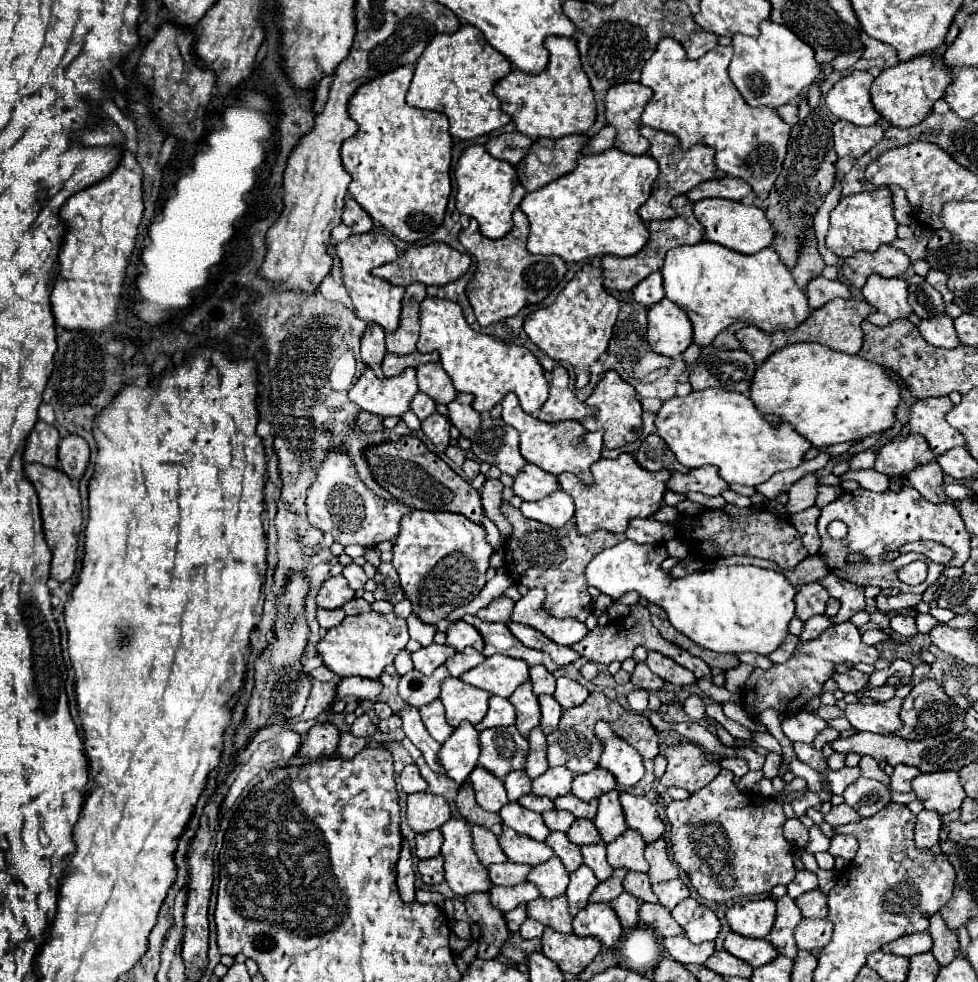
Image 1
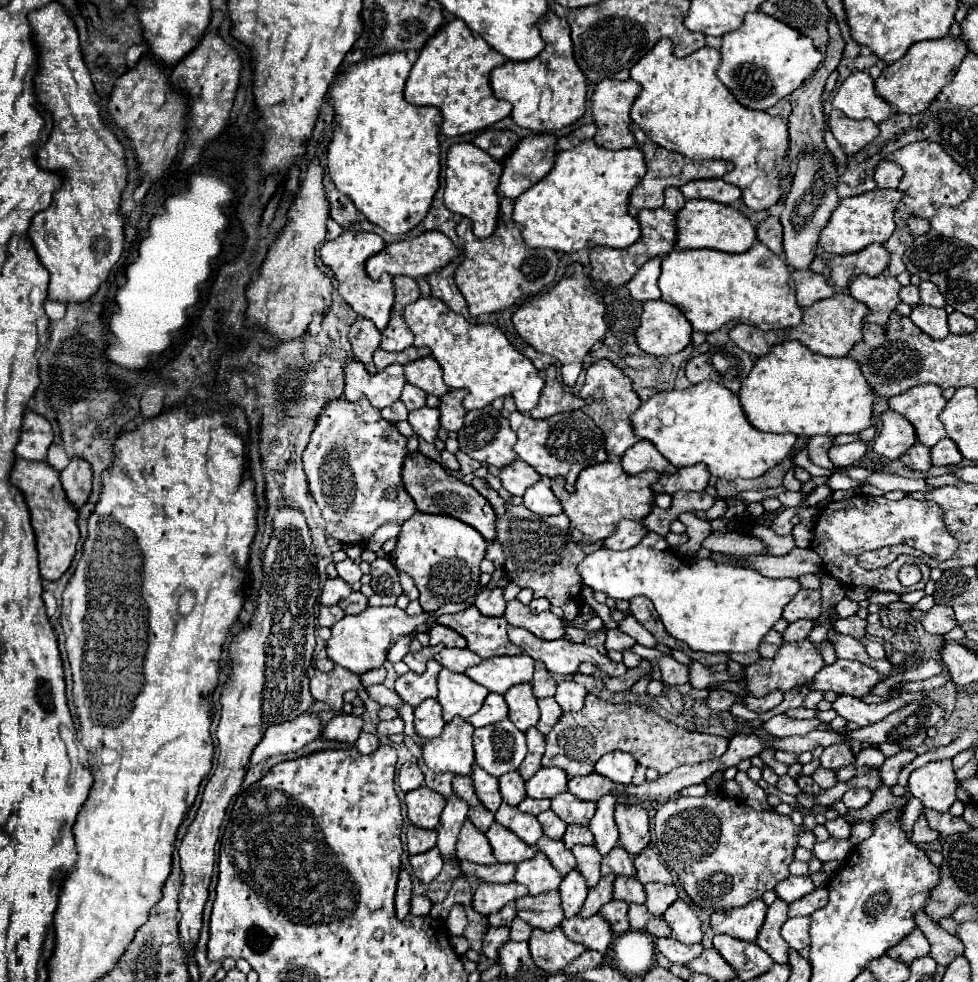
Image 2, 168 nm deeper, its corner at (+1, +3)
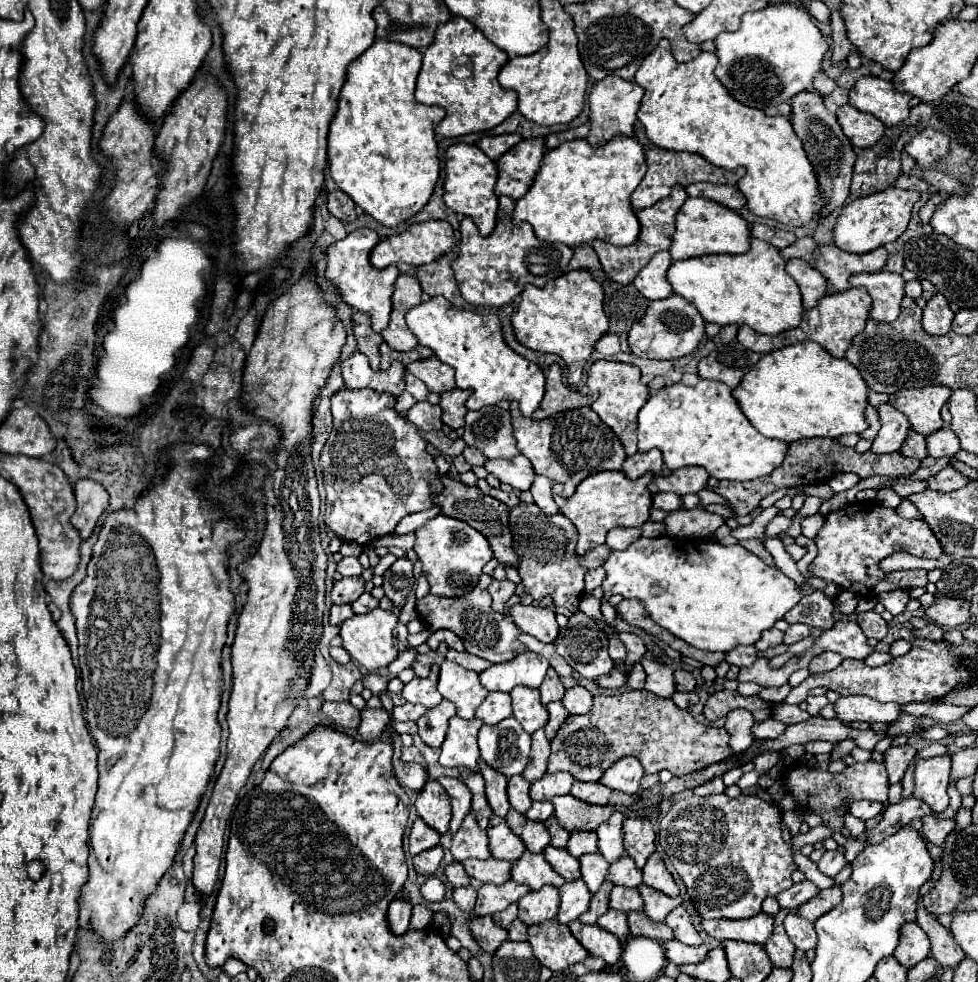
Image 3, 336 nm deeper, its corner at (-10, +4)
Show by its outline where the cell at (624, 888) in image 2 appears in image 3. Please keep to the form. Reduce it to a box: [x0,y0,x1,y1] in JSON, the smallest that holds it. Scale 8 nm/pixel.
[610,887,644,911]

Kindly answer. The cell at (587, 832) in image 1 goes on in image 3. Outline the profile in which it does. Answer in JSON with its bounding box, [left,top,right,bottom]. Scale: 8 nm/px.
[566,831,598,859]

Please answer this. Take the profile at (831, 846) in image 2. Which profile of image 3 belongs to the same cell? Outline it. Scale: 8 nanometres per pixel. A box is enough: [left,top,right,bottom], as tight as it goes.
[818,851,846,879]

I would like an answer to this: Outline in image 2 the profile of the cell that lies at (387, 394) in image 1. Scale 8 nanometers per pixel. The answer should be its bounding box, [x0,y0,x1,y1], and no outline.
[345,360,405,410]

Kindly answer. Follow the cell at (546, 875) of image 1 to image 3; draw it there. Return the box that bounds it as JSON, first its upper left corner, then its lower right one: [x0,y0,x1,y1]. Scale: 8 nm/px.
[510,851,564,889]

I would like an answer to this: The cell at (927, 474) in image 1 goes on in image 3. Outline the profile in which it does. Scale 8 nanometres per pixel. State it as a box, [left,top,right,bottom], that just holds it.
[900,431,926,459]

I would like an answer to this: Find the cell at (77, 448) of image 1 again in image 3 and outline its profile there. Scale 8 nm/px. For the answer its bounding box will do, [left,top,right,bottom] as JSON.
[70,479,108,541]

